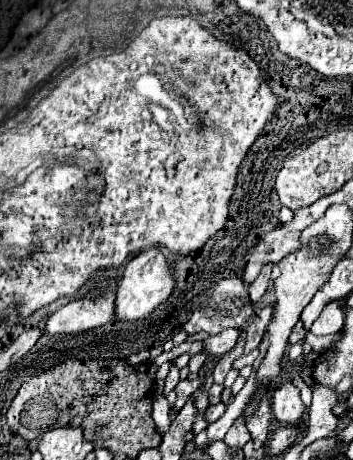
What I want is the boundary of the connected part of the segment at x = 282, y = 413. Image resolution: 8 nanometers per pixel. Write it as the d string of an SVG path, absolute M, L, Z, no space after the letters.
M282 383L272 395L272 413L280 423L298 423L304 413L300 391L290 383Z

